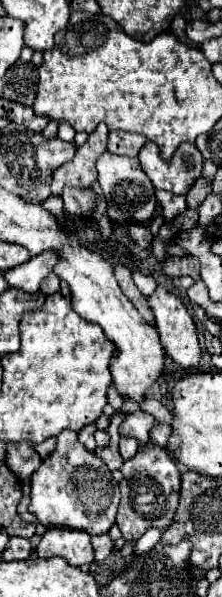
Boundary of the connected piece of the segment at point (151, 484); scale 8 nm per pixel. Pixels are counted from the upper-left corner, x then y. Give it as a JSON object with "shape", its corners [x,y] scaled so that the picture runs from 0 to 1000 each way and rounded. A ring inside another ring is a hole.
{"shape":[[[631,745],[622,762],[595,765],[586,772],[559,772],[550,792],[559,792],[541,806],[550,839],[523,873],[523,879],[550,889],[550,899],[568,906],[622,906],[676,883],[748,889],[784,873],[784,859],[802,853],[811,836],[811,789],[784,769],[730,749]]]}

